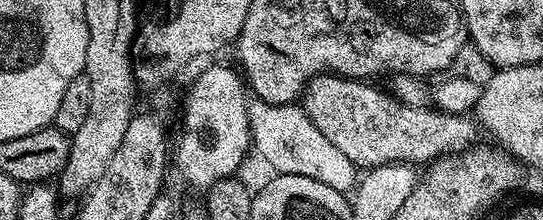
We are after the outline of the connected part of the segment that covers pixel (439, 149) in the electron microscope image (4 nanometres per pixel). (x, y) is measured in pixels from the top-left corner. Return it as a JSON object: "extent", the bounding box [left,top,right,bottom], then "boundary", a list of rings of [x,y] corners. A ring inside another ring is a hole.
{"extent":[303,72,479,168],"boundary":[[[322,72],[317,74],[314,78],[306,82],[303,89],[303,109],[305,114],[310,118],[315,128],[319,130],[335,147],[339,148],[347,156],[348,160],[353,162],[357,168],[372,168],[375,166],[395,166],[398,164],[408,164],[414,168],[420,167],[420,162],[424,164],[432,163],[434,160],[442,157],[447,153],[456,152],[462,148],[468,148],[478,141],[479,135],[478,127],[475,125],[474,119],[469,116],[462,116],[459,114],[448,114],[446,110],[439,110],[436,108],[407,108],[407,104],[403,104],[398,98],[393,97],[392,94],[386,92],[384,89],[376,90],[368,81],[358,80],[356,78],[343,78],[340,74],[332,72]]]}

